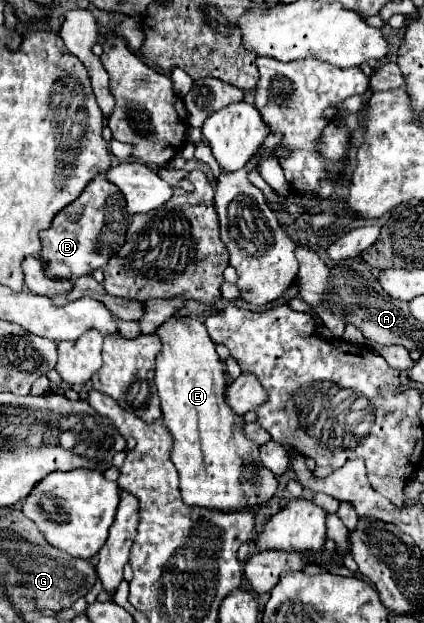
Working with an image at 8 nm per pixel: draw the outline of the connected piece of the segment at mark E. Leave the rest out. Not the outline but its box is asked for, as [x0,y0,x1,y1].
[155,316,277,510]

